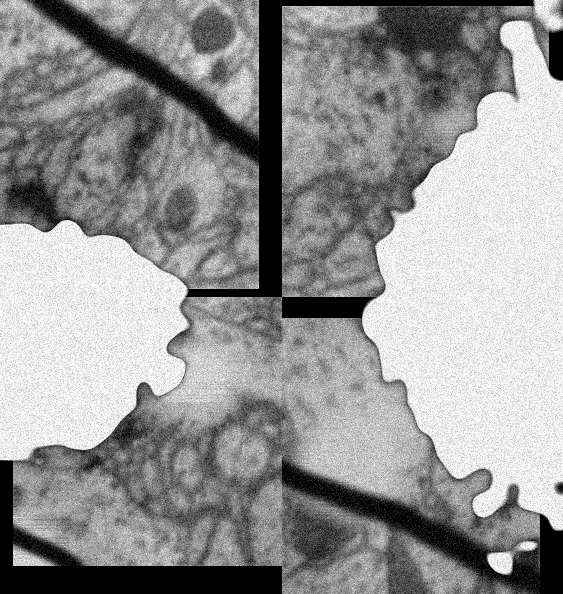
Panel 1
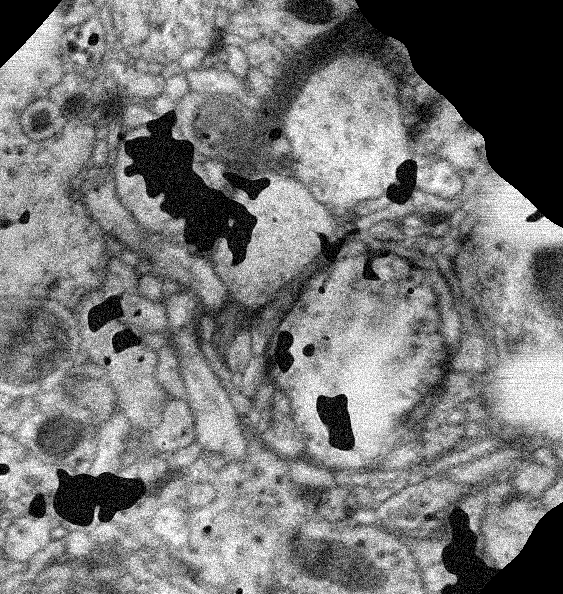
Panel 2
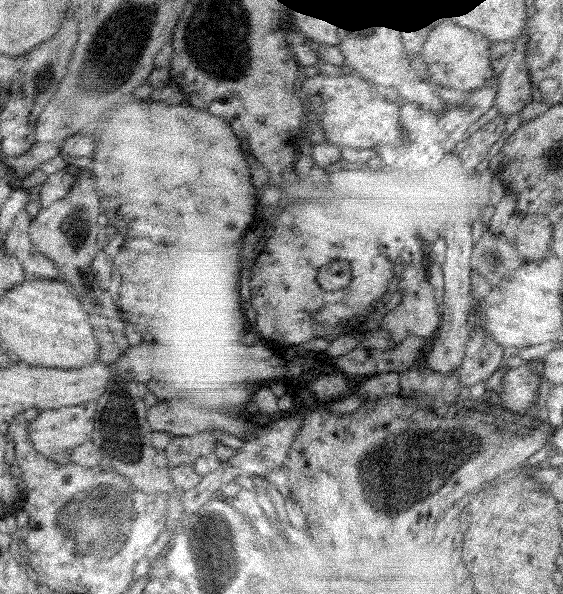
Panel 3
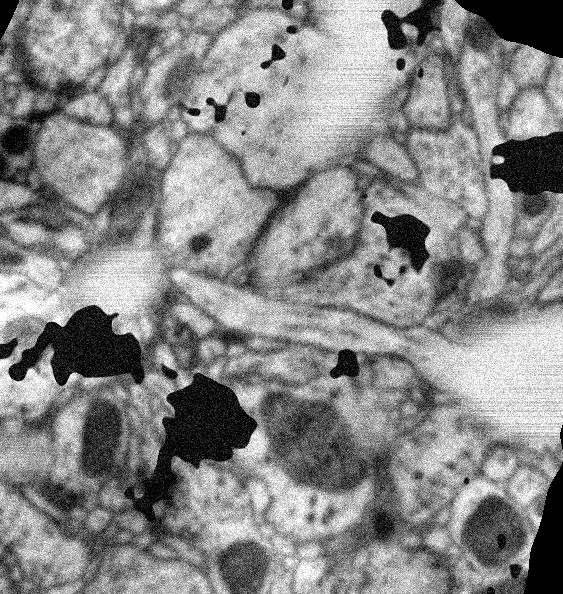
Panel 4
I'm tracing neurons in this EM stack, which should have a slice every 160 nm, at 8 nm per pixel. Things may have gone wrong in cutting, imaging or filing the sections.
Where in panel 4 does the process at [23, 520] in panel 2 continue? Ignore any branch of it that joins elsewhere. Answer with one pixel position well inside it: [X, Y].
[50, 560]

